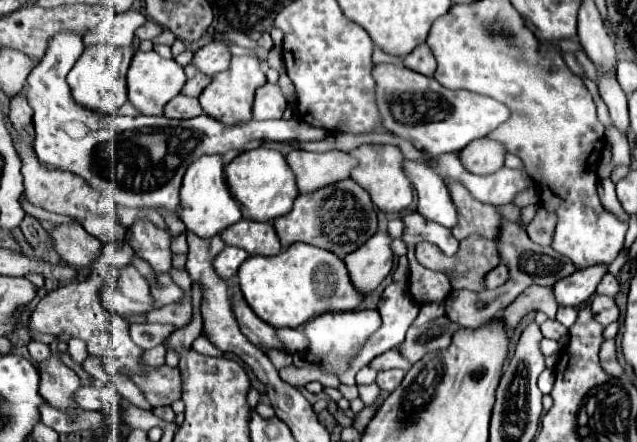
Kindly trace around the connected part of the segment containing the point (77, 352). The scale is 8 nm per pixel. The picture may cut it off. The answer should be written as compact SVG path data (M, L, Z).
M70 339L70 341L68 341L68 353L70 353L70 357L72 357L72 361L74 361L76 365L82 365L84 359L88 357L86 345L84 345L84 341L80 341L80 339Z

